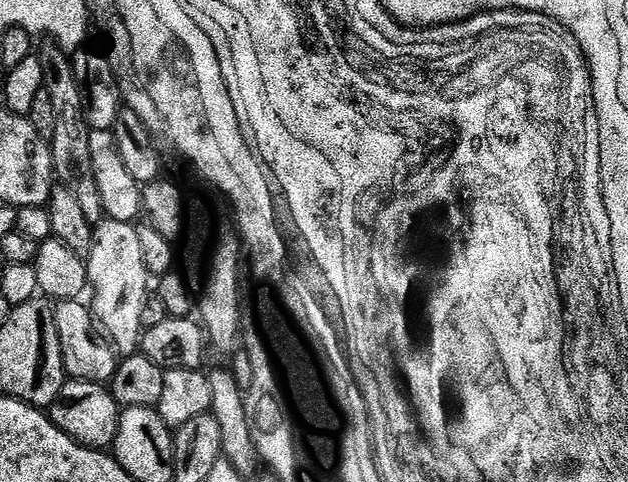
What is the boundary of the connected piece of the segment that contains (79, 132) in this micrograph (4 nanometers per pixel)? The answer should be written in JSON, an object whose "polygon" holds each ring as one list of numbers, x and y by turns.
{"polygon":[[46,43,46,48,39,52,43,66,45,87,51,92,51,99,57,111,57,125,51,137,53,150,53,171,60,187,71,190,79,201,83,214,95,226,103,219,104,203,101,201,99,186,95,180,95,166,91,160,91,131,88,120,85,119,85,103,79,90,79,82,75,78,75,70,70,53,56,43]]}

